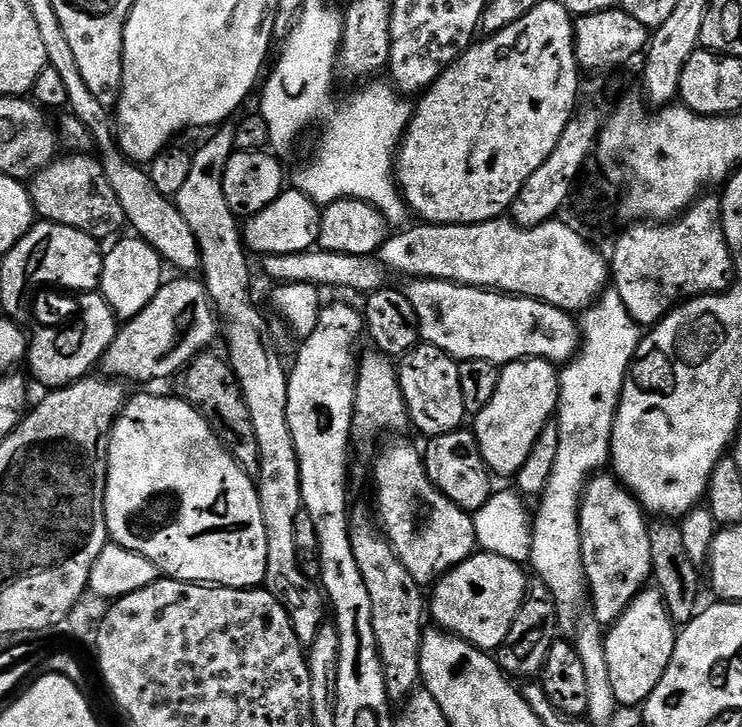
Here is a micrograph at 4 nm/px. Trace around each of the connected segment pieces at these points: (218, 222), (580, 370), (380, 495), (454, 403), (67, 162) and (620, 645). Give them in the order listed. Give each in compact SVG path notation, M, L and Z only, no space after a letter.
M220 126L200 149L192 152L192 165L186 183L174 198L176 209L186 218L186 226L194 234L200 247L200 268L202 283L208 289L219 323L222 325L222 340L228 343L226 359L232 365L232 373L240 383L242 394L246 398L246 410L250 410L250 422L254 422L254 434L258 438L260 451L260 470L255 477L256 493L262 506L262 522L266 522L266 578L263 587L290 614L290 622L294 626L294 634L298 634L300 643L309 646L318 635L318 630L326 623L326 597L317 581L306 578L302 574L302 566L298 566L298 546L294 542L294 522L302 511L302 482L298 478L298 454L294 450L294 438L290 434L290 426L286 418L286 394L288 393L288 373L286 364L280 361L280 352L276 349L276 340L268 329L268 320L256 309L256 300L252 297L252 268L248 265L249 253L244 247L242 224L230 210L230 202L226 202L226 162L230 162L232 153L236 151L234 142L235 127Z
M615 290L605 291L600 299L579 313L578 323L582 343L574 359L559 369L560 403L556 406L554 423L558 430L558 459L554 461L554 471L546 481L546 490L538 498L536 510L531 517L532 556L531 567L544 568L542 579L556 599L556 619L561 633L572 634L576 630L576 621L586 608L588 581L584 578L582 562L582 534L580 533L580 498L584 495L584 486L593 474L599 473L609 463L612 454L612 424L616 421L616 411L620 405L620 395L624 389L624 379L632 367L636 351L642 339L642 328L630 318L630 310Z
M404 438L389 439L392 441L381 450L380 457L376 460L376 512L380 515L378 524L392 543L396 557L403 562L406 570L410 570L414 582L421 586L432 586L451 568L457 568L477 551L473 517L454 502L450 502L446 494L432 485L430 478L424 473L421 449L416 449L408 440L400 439Z
M415 344L405 356L399 357L396 373L402 398L406 402L408 419L411 427L416 427L424 438L459 432L465 427L468 411L462 403L459 369L454 357L446 354L446 350L438 350L438 346L433 344Z
M57 155L55 160L27 181L26 187L32 199L32 211L41 221L77 228L98 242L104 242L107 236L115 237L115 232L125 227L122 206L118 198L114 198L104 166L95 155Z
M654 586L638 593L622 618L610 625L604 638L606 667L610 669L611 689L620 706L642 706L654 694L658 682L662 682L662 674L666 674L666 666L670 666L677 635L677 625L672 623L666 602Z

